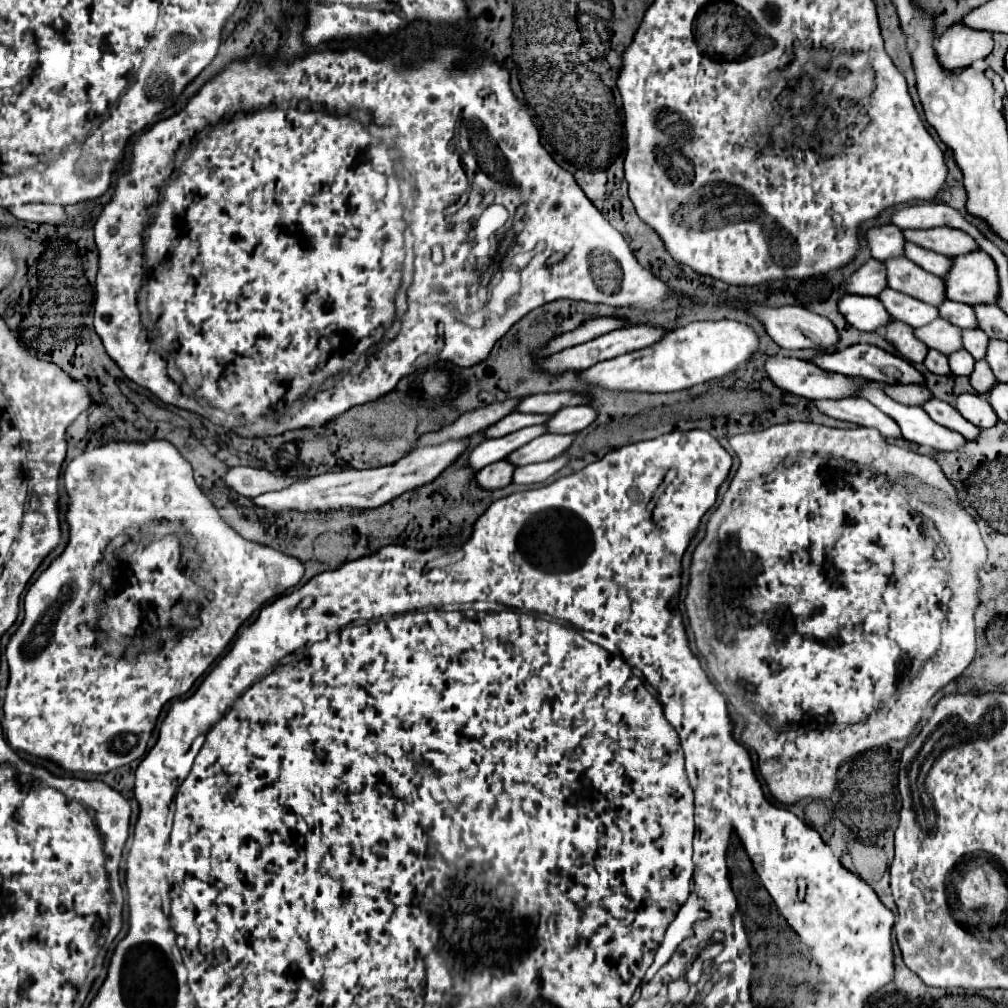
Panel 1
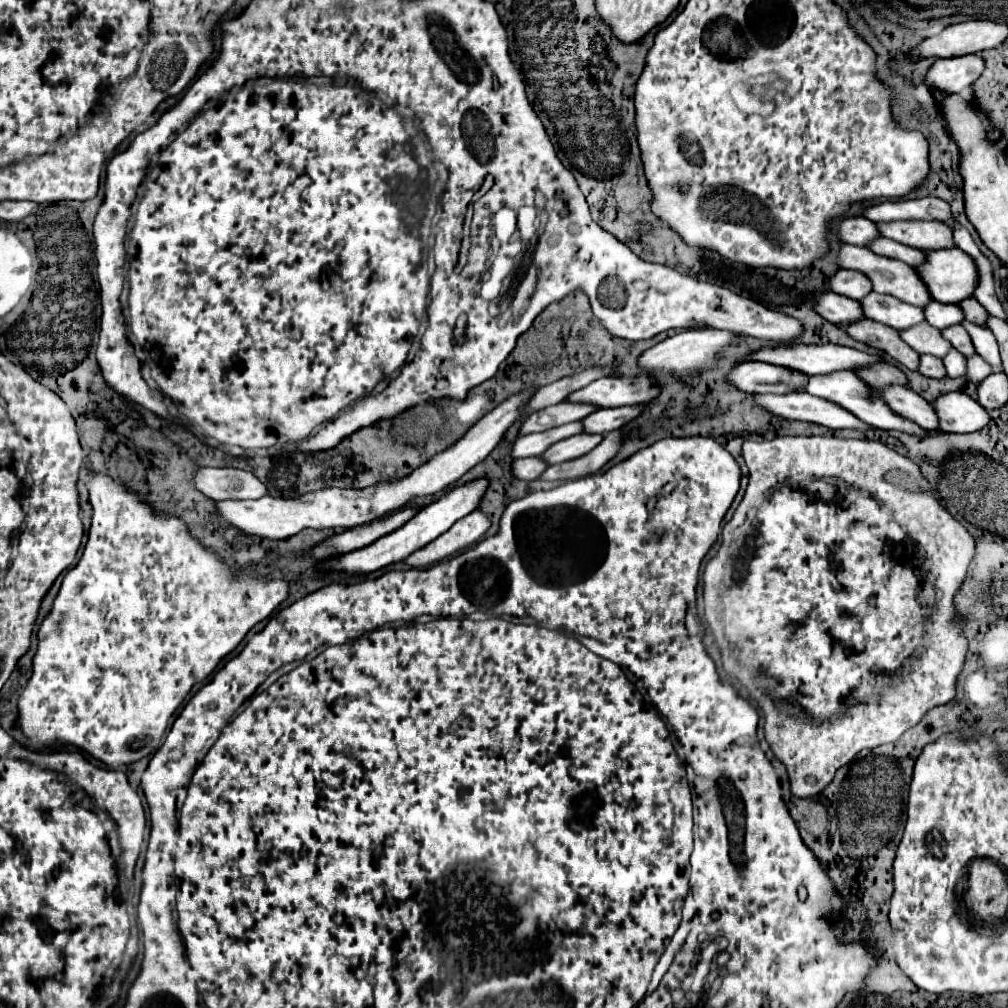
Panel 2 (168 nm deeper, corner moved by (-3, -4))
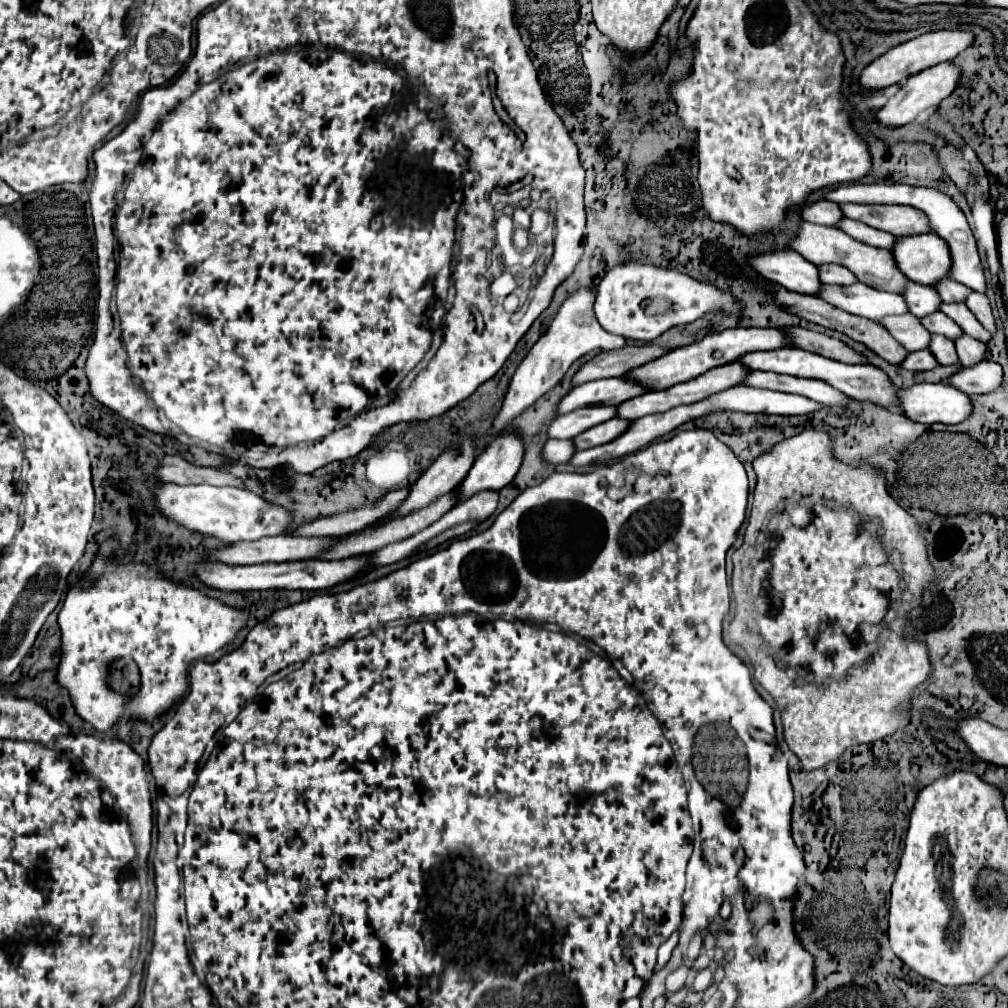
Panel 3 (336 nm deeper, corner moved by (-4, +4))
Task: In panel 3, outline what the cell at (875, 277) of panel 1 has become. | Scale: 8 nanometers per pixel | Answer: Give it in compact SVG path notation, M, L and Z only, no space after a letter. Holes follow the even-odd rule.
M821 265L819 267L819 277L827 285L853 285L859 279L853 277L853 273L841 265Z

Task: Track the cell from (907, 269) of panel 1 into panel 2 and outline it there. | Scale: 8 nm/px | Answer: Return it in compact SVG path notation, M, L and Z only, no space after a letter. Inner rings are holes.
M842 243L840 251L836 255L836 267L838 269L852 269L852 271L864 273L872 281L872 289L876 293L880 293L880 295L892 295L892 297L896 297L896 299L900 299L904 303L916 305L916 307L924 307L930 301L928 299L928 289L920 281L920 277L914 273L914 267L904 265L902 261L896 261L896 259L888 259L888 257L876 255L870 249L860 249L856 245Z

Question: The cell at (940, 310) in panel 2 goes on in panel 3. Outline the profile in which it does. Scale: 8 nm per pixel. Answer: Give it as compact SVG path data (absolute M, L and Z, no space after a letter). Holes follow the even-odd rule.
M913 281L907 285L905 299L907 299L909 311L913 311L919 319L927 317L931 313L937 313L939 305L941 305L941 297L937 291L933 291L933 287L917 285Z

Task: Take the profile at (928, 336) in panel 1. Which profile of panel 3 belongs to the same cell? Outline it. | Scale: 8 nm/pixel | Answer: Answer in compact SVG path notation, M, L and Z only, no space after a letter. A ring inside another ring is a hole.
M905 313L899 317L883 317L879 321L881 325L885 325L885 329L907 349L907 351L919 351L919 349L927 349L931 335L929 331L921 325L919 317L915 317L913 313Z

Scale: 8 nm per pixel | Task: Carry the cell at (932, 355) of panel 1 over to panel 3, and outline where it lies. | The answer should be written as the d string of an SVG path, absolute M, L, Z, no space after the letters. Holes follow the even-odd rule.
M923 349L923 351L913 351L907 355L907 359L901 363L901 367L909 369L909 371L929 371L929 369L935 369L939 363L937 359L933 357L933 353L929 349Z

